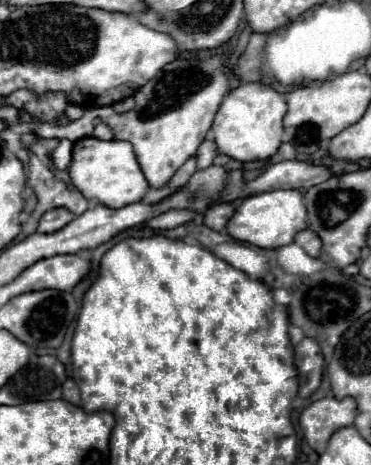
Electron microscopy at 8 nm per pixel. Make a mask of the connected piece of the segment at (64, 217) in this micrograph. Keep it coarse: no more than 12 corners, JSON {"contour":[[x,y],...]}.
{"contour":[[68,209],[46,211],[38,233],[54,233],[68,225],[74,215]]}

